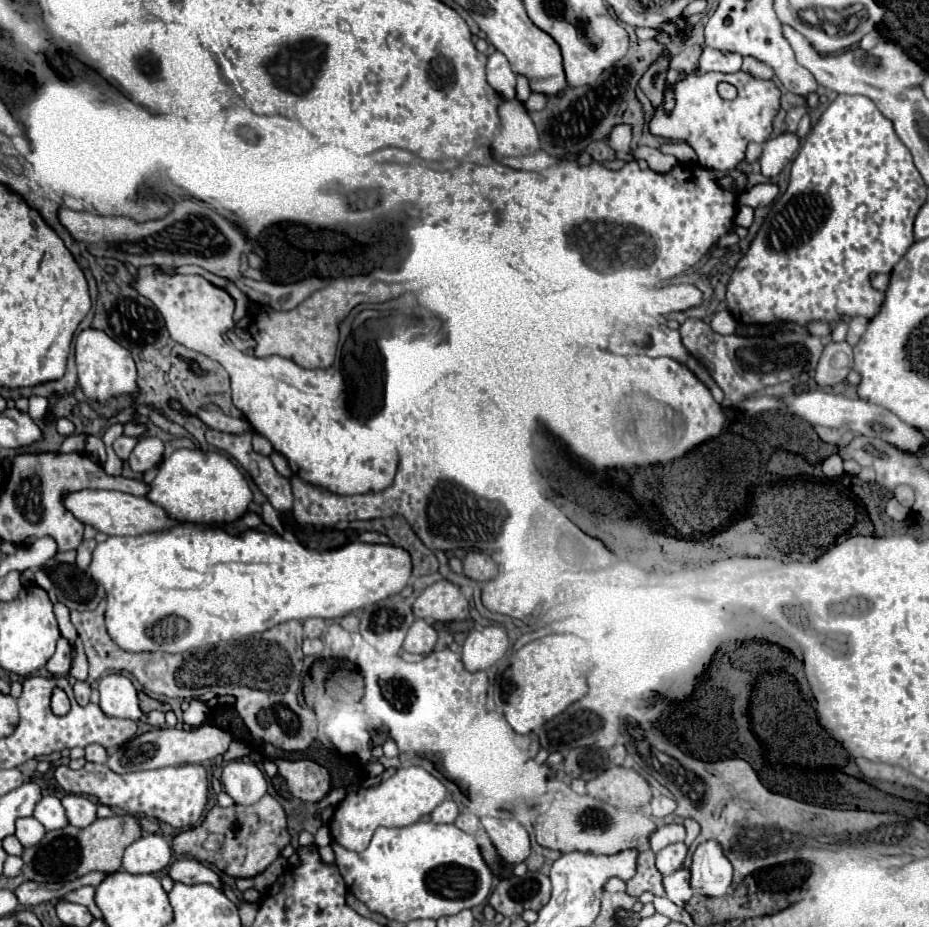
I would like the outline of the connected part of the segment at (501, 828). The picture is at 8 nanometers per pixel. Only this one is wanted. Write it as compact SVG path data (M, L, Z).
M485 817L481 819L481 823L489 839L497 847L499 855L507 863L517 865L529 857L531 841L529 841L529 833L521 823L517 823L515 819L495 819L495 817Z

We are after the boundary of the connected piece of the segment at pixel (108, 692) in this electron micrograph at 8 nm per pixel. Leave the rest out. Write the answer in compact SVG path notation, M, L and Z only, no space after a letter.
M111 673L99 681L99 707L107 717L141 719L143 711L137 703L137 689L119 673Z

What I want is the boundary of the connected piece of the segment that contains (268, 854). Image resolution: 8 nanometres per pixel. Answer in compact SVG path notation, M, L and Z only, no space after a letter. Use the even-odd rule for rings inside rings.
M265 795L253 805L233 805L225 809L215 805L199 827L181 831L173 839L173 851L177 855L191 855L197 861L213 863L231 877L255 877L279 857L289 841L291 835L287 831L287 815L283 807L275 797Z

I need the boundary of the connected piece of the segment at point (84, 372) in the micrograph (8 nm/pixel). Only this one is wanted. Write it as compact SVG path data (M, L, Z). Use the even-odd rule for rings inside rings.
M85 329L77 335L77 339L75 339L75 361L77 361L79 387L85 393L85 397L91 401L105 403L111 397L119 397L125 393L133 395L139 391L137 369L135 369L135 361L131 357L131 353L99 329Z

